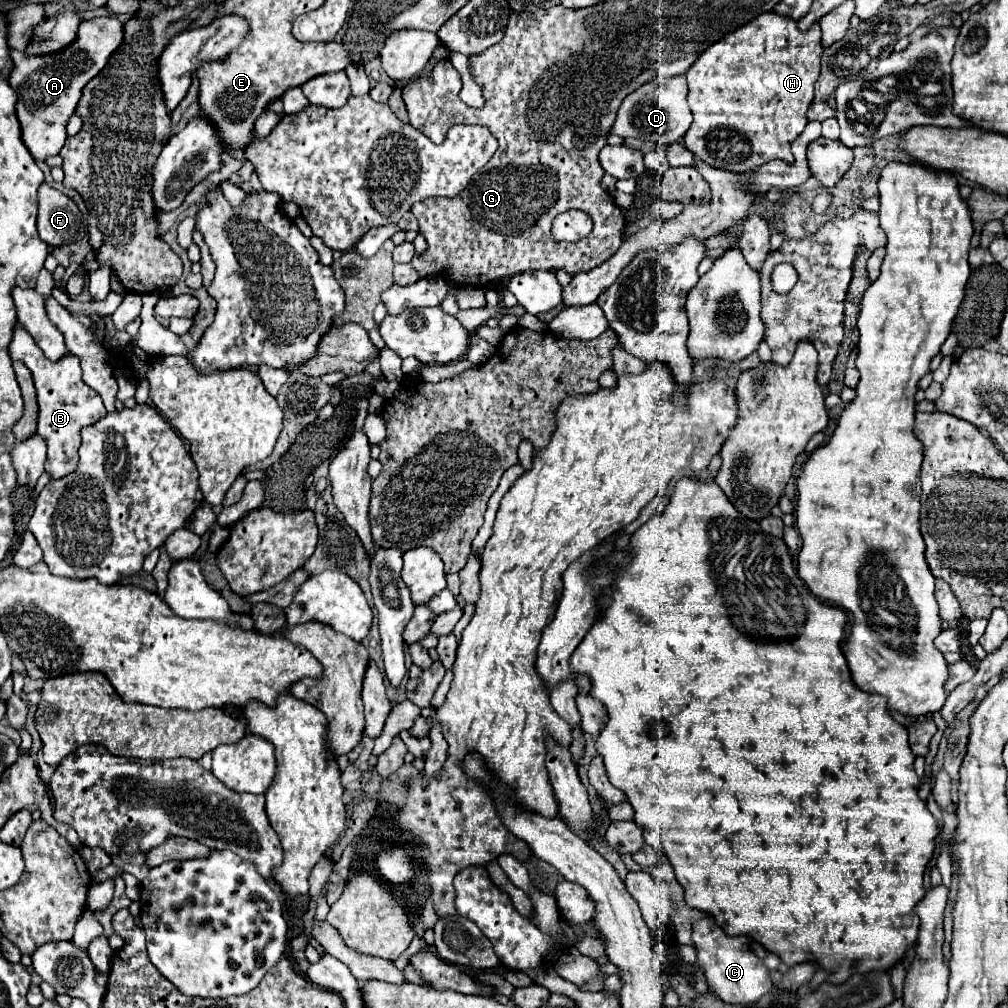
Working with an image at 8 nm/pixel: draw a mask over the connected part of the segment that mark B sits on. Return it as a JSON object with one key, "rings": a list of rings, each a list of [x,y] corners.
{"rings":[[[16,327],[14,339],[10,341],[10,357],[14,361],[22,361],[34,379],[36,391],[38,391],[38,405],[40,405],[40,417],[38,417],[38,435],[48,445],[48,459],[46,459],[46,473],[52,479],[62,479],[76,471],[78,465],[78,445],[80,445],[80,429],[86,425],[96,423],[106,415],[104,403],[96,391],[92,391],[80,375],[80,361],[74,355],[64,355],[60,361],[52,363],[44,357],[42,349],[36,345],[32,335]]]}

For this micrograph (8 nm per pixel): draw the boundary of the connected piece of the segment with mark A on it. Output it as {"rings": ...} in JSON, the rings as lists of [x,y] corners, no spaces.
{"rings":[[[108,15],[82,21],[76,43],[56,55],[24,59],[24,53],[10,51],[14,67],[10,71],[8,83],[18,93],[16,113],[20,121],[22,141],[36,161],[46,161],[48,157],[60,153],[66,141],[68,117],[74,113],[82,97],[82,89],[106,67],[110,55],[120,47],[122,37],[122,23],[116,17]]]}

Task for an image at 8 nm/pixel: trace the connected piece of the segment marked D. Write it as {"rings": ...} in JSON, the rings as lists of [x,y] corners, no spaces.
{"rings":[[[684,75],[666,77],[666,79],[654,77],[652,81],[644,83],[644,87],[636,89],[632,95],[628,95],[622,101],[622,105],[618,109],[618,117],[612,127],[612,133],[616,133],[624,139],[626,137],[648,139],[658,145],[670,145],[674,141],[680,141],[692,123],[692,113],[686,103],[686,93],[688,93],[688,89],[684,83]]]}

